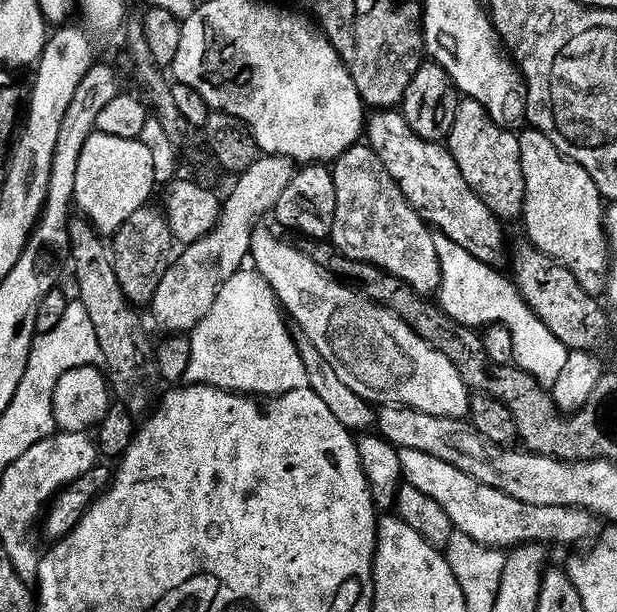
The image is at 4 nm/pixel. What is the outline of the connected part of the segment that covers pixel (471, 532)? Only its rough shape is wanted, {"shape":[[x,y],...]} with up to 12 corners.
{"shape":[[402,450],[404,481],[456,533],[510,550],[583,544],[582,508],[529,506],[449,462]]}

